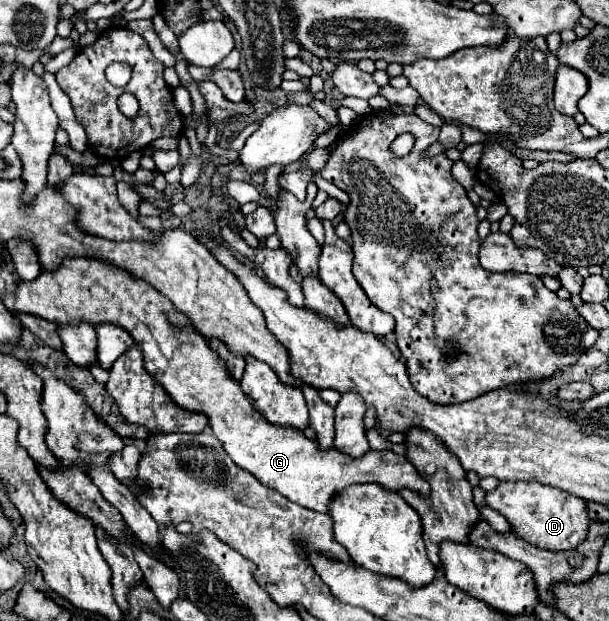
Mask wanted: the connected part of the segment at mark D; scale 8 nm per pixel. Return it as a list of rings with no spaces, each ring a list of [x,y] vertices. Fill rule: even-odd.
[[[501,482],[497,490],[487,494],[487,506],[501,512],[519,538],[545,550],[573,550],[587,536],[589,514],[585,502],[565,490],[553,490],[551,486],[541,486],[537,482]]]

